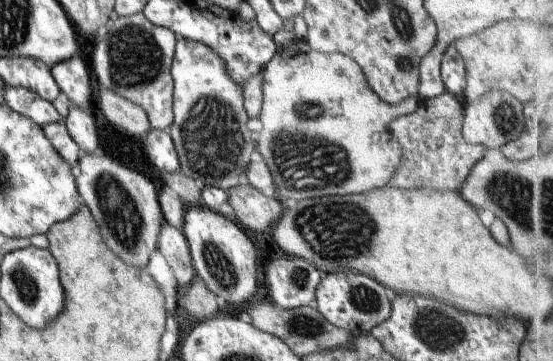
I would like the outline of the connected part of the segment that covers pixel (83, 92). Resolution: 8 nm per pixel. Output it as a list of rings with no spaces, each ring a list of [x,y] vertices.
[[[73,55],[71,61],[67,59],[53,65],[50,71],[60,92],[65,93],[71,105],[85,108],[93,116],[92,106],[96,100],[92,95],[89,68],[78,55]]]

